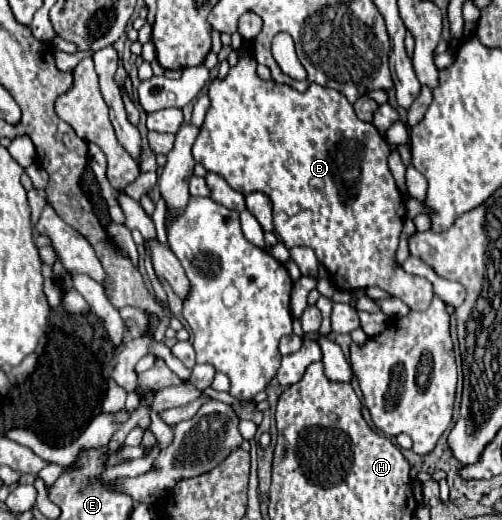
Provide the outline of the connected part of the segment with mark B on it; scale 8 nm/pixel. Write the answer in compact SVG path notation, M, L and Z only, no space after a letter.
M246 55L230 69L226 79L210 83L208 95L210 109L192 147L194 161L202 163L206 171L222 175L232 189L244 195L250 191L266 193L274 205L274 231L280 241L288 249L296 245L314 249L338 289L350 291L376 285L402 299L412 311L424 311L430 305L434 295L430 281L394 265L394 253L404 227L404 205L386 163L388 143L372 123L356 117L354 107L342 93L316 83L300 93L288 85L262 81L256 75L256 61L252 55Z

